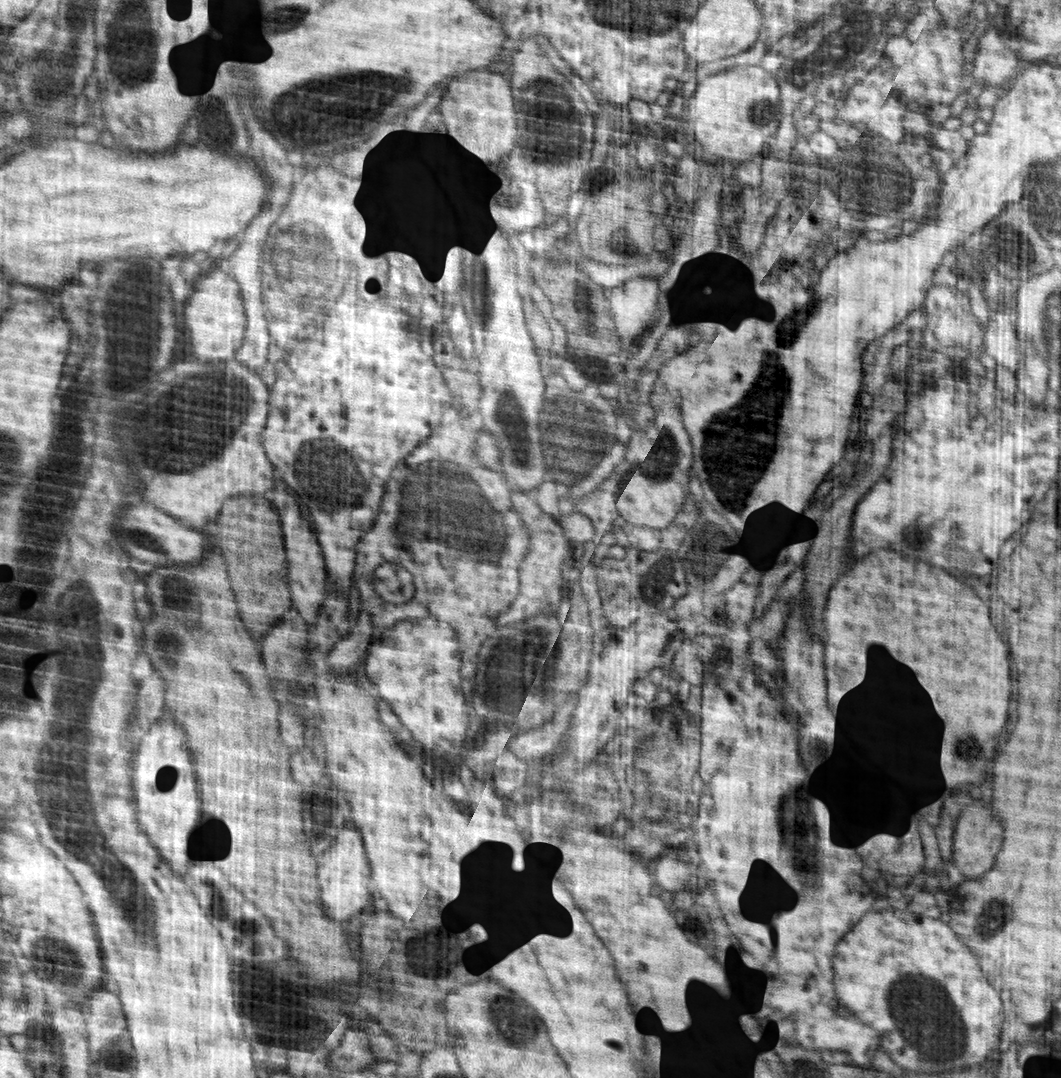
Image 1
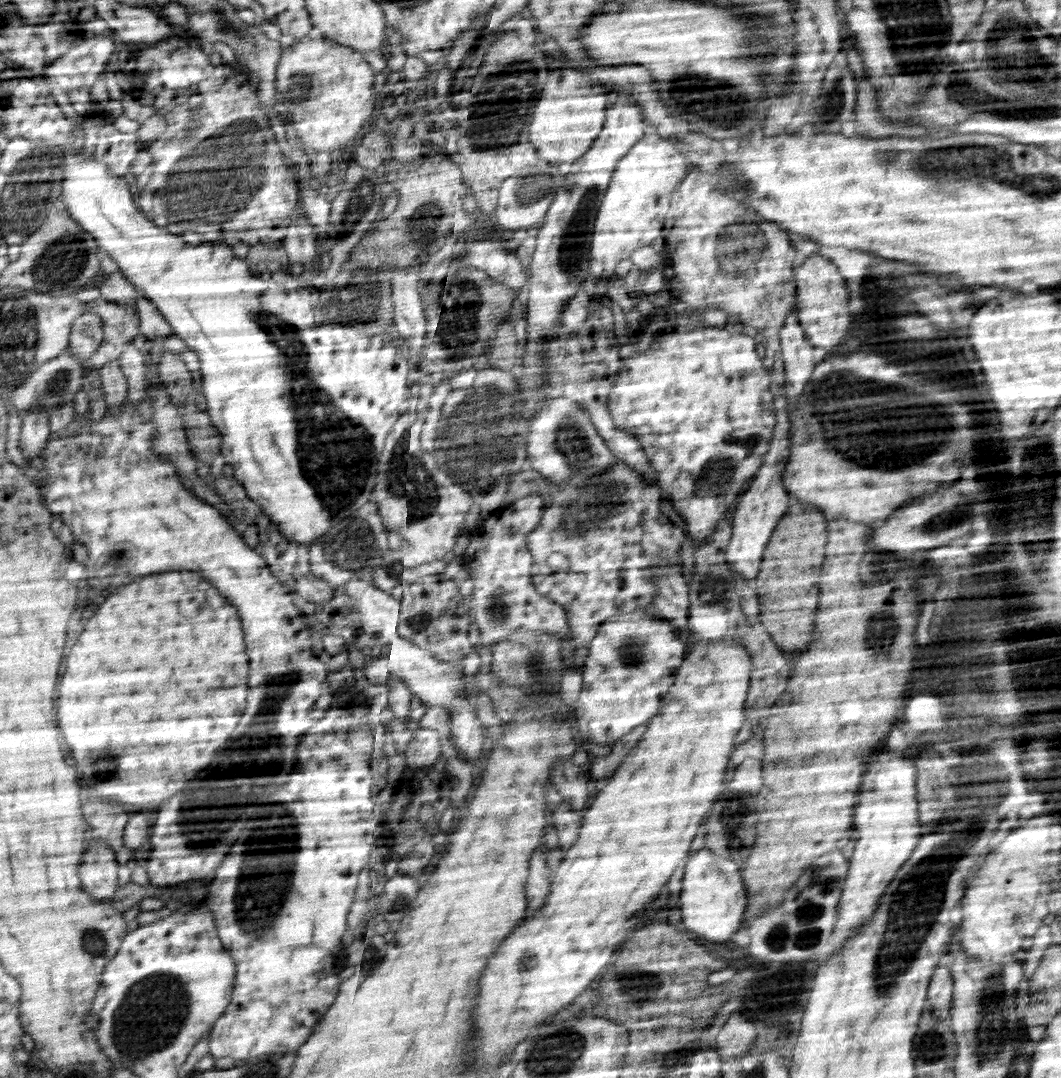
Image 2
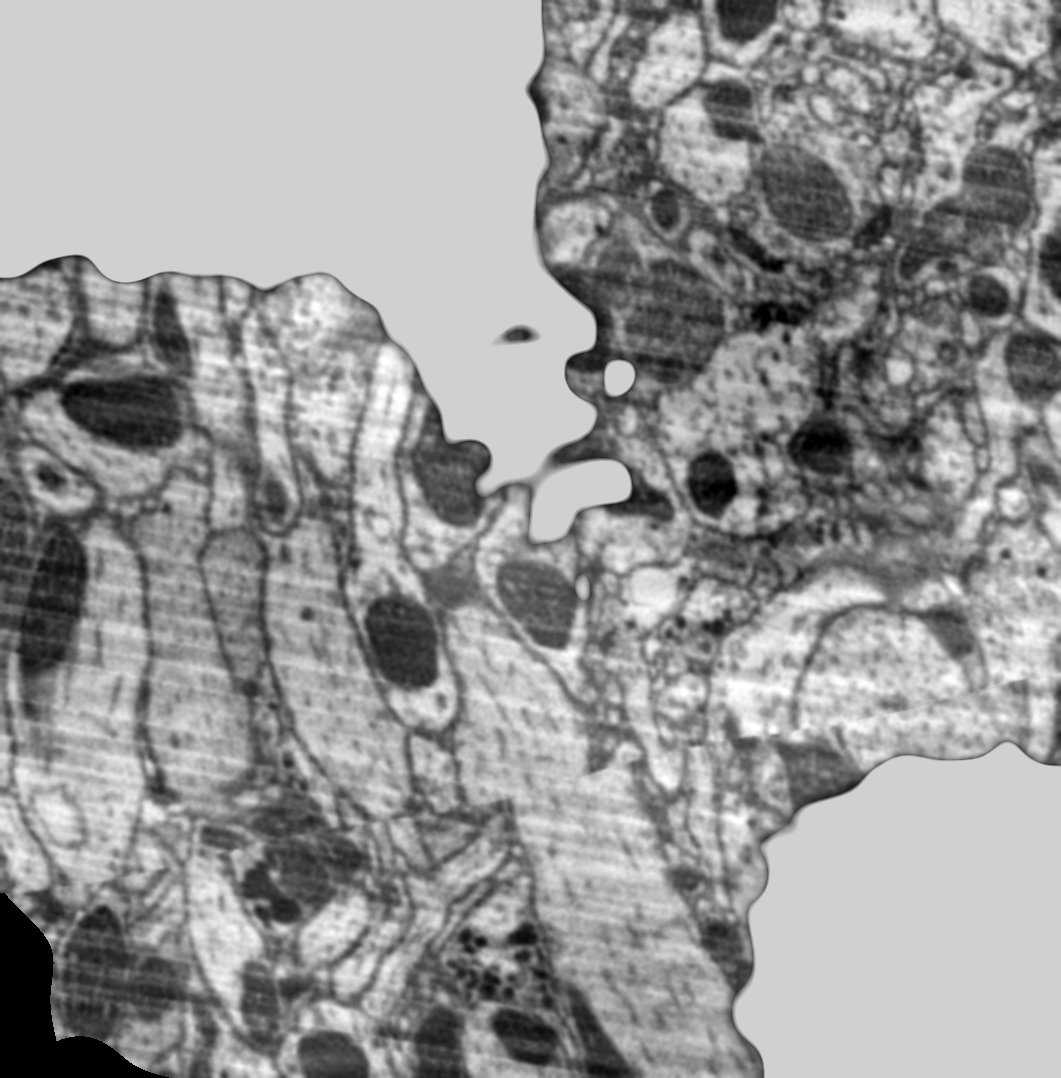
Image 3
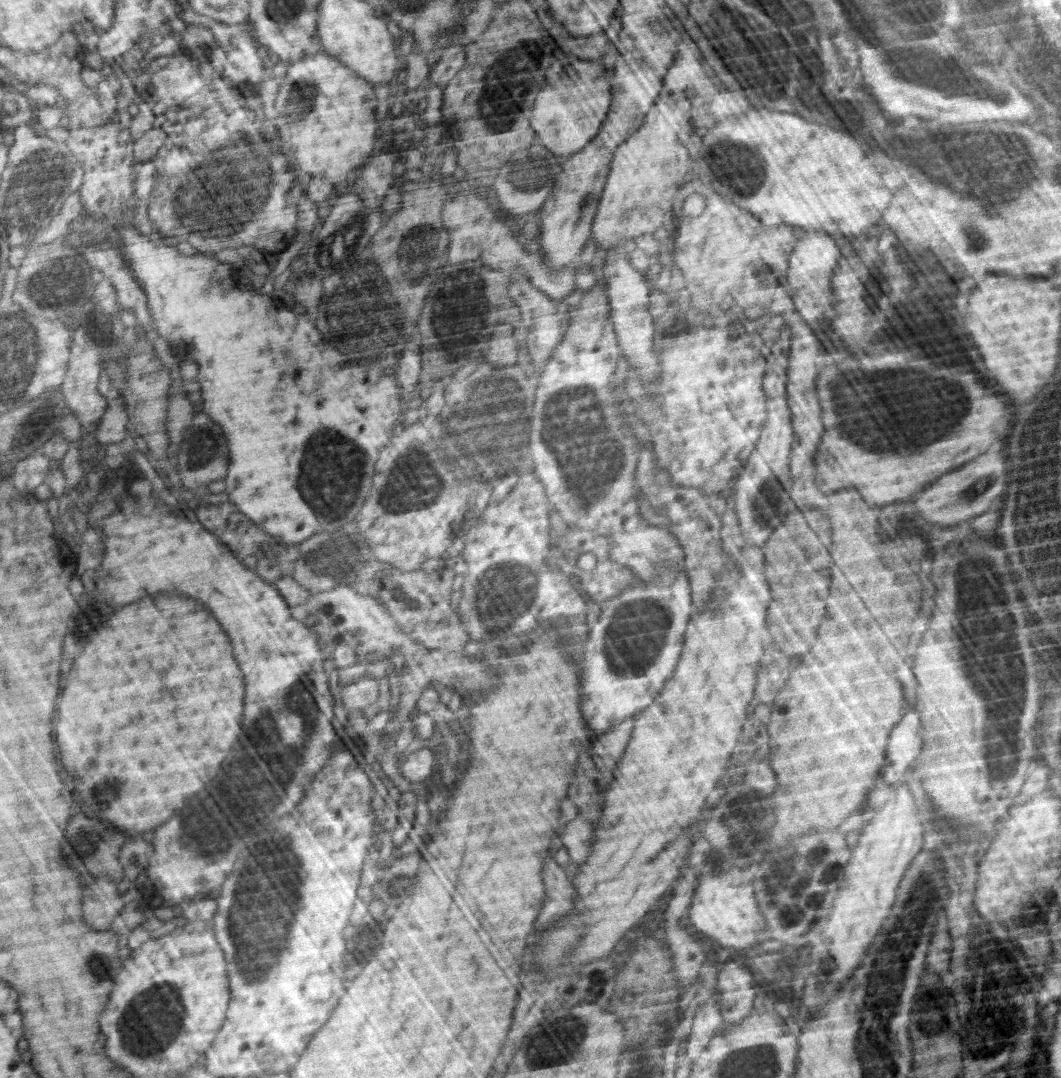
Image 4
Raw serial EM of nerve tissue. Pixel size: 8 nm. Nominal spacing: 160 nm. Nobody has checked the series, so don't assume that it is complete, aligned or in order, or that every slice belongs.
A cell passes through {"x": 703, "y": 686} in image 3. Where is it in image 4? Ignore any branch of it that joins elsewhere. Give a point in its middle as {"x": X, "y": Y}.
{"x": 361, "y": 693}

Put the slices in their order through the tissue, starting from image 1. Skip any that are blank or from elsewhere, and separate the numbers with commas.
1, 2, 4, 3

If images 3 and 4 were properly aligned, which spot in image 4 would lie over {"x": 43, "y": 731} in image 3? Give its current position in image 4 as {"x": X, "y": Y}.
{"x": 997, "y": 727}

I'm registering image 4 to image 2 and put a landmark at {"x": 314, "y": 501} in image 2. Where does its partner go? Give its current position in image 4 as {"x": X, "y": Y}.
{"x": 312, "y": 515}

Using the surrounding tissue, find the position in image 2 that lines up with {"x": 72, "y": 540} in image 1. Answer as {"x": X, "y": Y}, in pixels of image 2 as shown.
{"x": 975, "y": 536}

